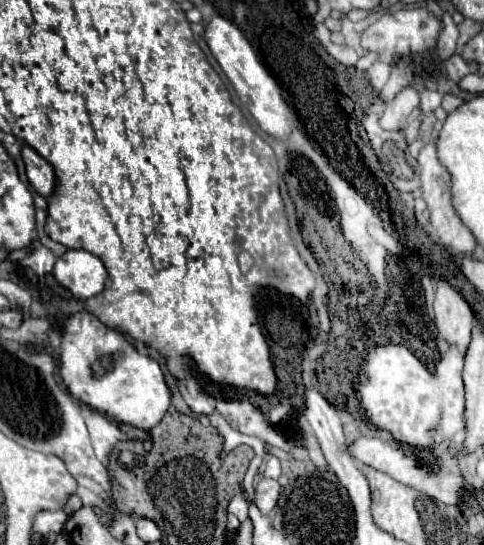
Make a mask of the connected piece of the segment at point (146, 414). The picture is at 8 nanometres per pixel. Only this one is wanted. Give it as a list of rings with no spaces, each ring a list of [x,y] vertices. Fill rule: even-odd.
[[[87,312],[69,316],[61,326],[59,380],[65,390],[89,408],[149,432],[161,422],[171,406],[171,394],[155,360],[141,356],[135,346],[115,330],[107,330]]]

